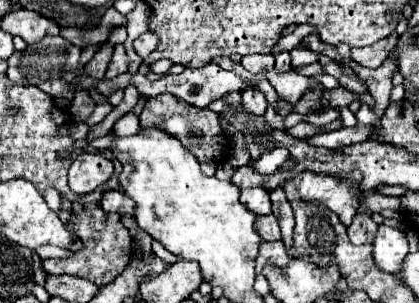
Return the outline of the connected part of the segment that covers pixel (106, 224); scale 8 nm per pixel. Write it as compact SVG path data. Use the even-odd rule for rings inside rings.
M85 203L81 213L73 213L69 223L65 225L75 237L81 239L83 247L75 251L67 259L43 259L43 269L47 275L71 275L89 279L95 285L111 283L129 263L129 251L133 245L133 237L121 223L121 215L105 213L97 203Z

